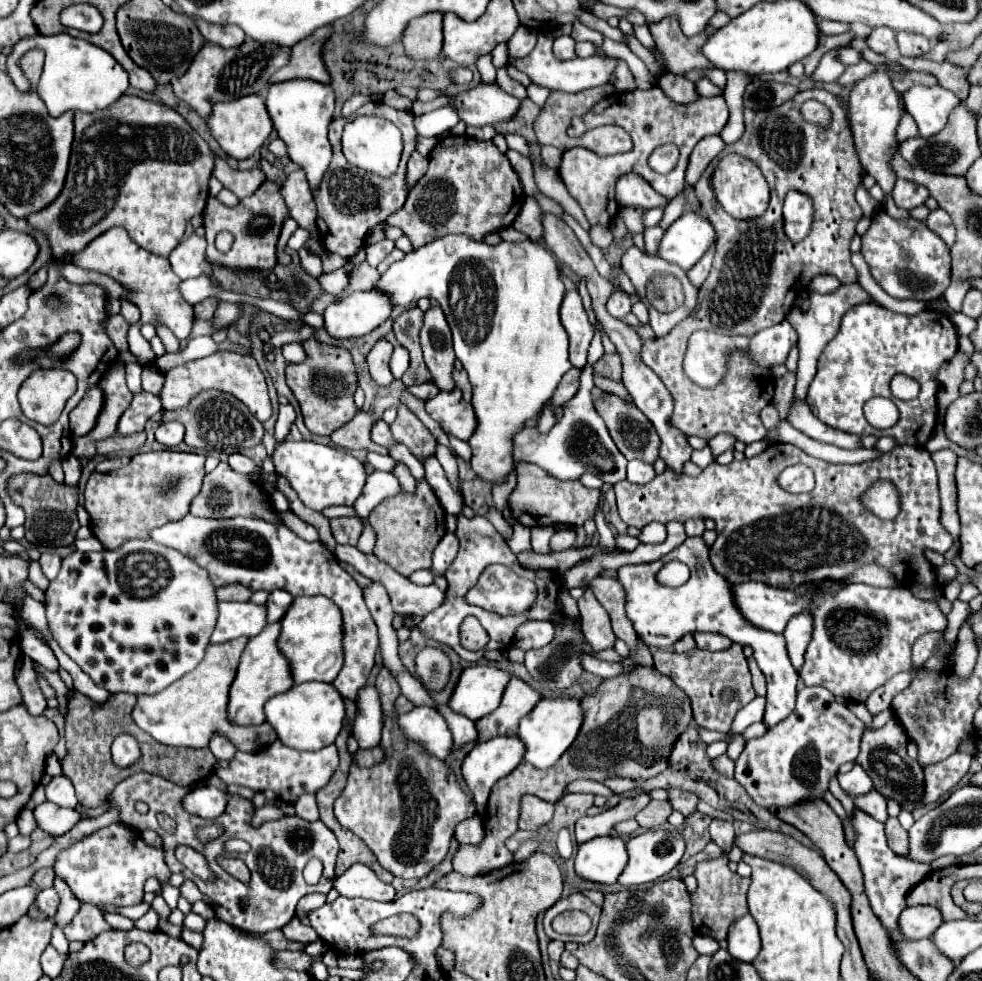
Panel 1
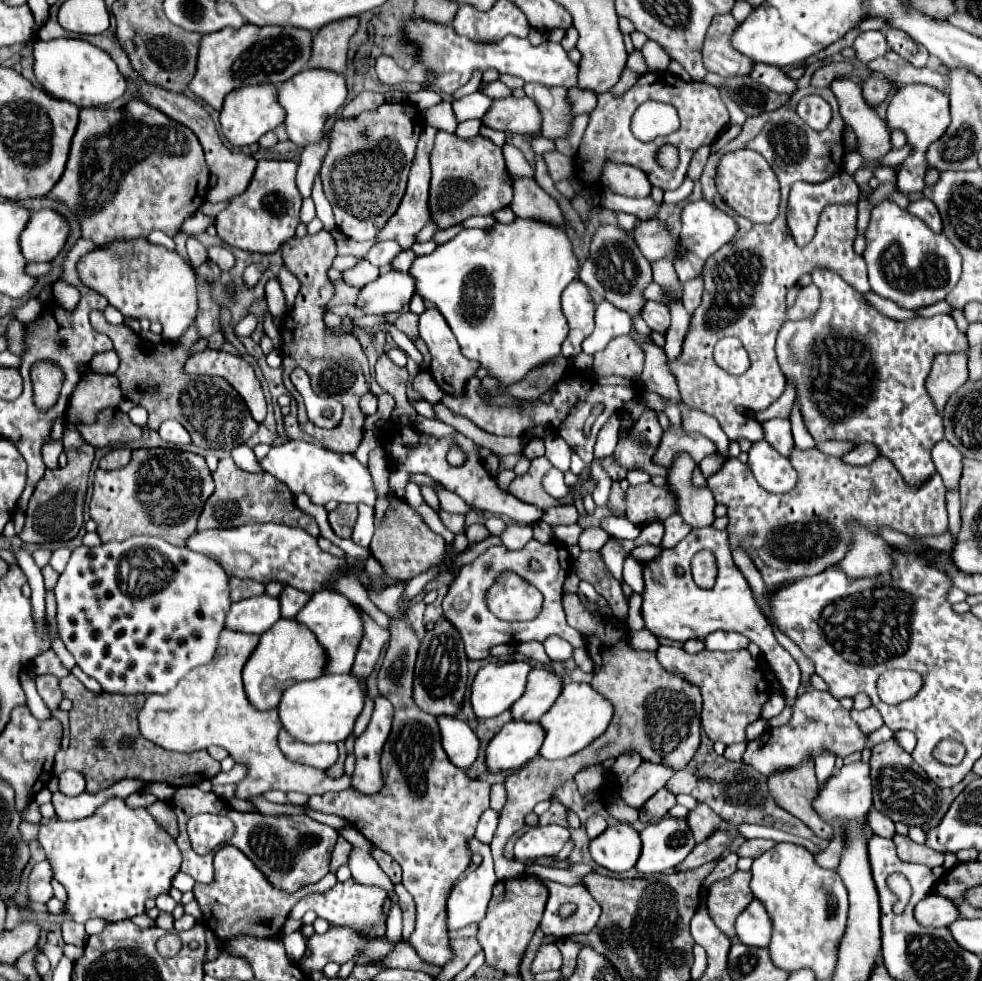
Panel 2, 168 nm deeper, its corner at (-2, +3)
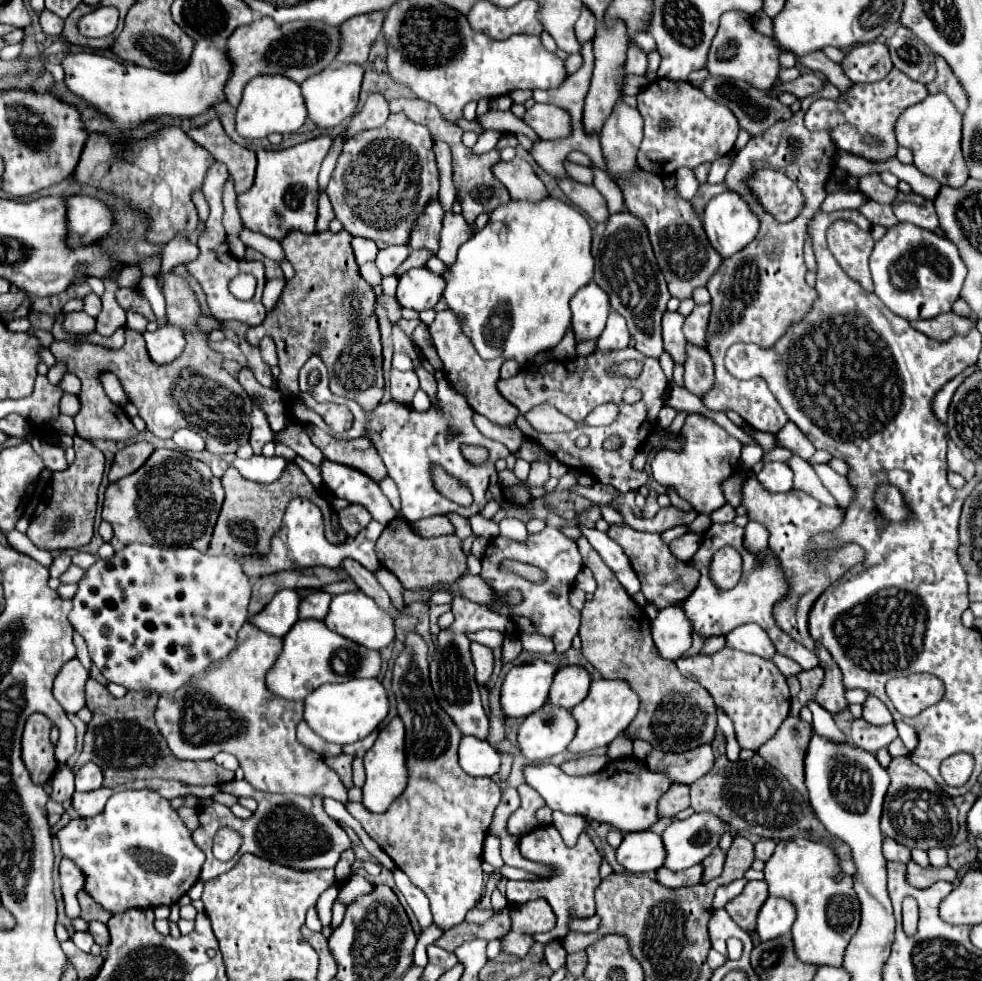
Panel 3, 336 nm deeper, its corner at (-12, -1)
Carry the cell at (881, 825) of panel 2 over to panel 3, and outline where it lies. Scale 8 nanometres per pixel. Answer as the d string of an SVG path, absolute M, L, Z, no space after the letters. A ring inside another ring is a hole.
M886 839L884 857L886 857L886 861L896 861L896 863L904 863L904 865L908 865L908 861L912 859L910 851L904 849L904 845L896 843L894 839Z

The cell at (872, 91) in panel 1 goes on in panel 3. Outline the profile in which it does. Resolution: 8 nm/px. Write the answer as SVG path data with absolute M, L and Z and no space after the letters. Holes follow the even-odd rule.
M900 223L876 243L870 255L870 271L880 301L898 317L932 319L952 309L966 279L966 265L960 261L952 241L934 235L912 223Z

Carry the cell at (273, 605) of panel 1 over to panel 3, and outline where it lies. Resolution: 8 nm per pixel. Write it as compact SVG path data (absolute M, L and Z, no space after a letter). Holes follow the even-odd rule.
M322 591L310 593L300 603L300 619L324 619L330 609L330 599L332 595Z

